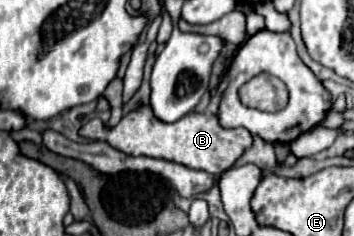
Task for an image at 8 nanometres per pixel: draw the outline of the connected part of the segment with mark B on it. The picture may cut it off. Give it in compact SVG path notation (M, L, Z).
M143 106L139 110L129 112L121 118L121 122L115 128L107 128L101 120L89 120L83 124L81 136L93 138L93 140L107 140L117 150L131 154L131 156L151 156L151 158L163 158L177 164L183 164L193 170L205 170L209 174L223 174L229 170L241 154L253 144L253 136L247 128L223 128L219 120L213 114L199 114L189 112L181 120L173 124L159 122L149 106Z

